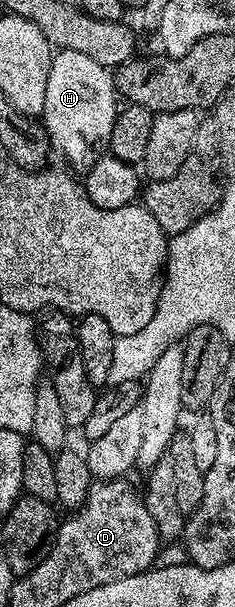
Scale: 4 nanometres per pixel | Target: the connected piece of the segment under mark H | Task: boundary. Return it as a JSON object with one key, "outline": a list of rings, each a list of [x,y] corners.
{"outline":[[[59,49],[54,52],[47,77],[46,100],[41,122],[48,133],[50,148],[56,154],[58,152],[70,164],[67,165],[72,170],[77,169],[79,173],[88,170],[106,152],[118,110],[115,79],[108,68],[75,50]]]}

